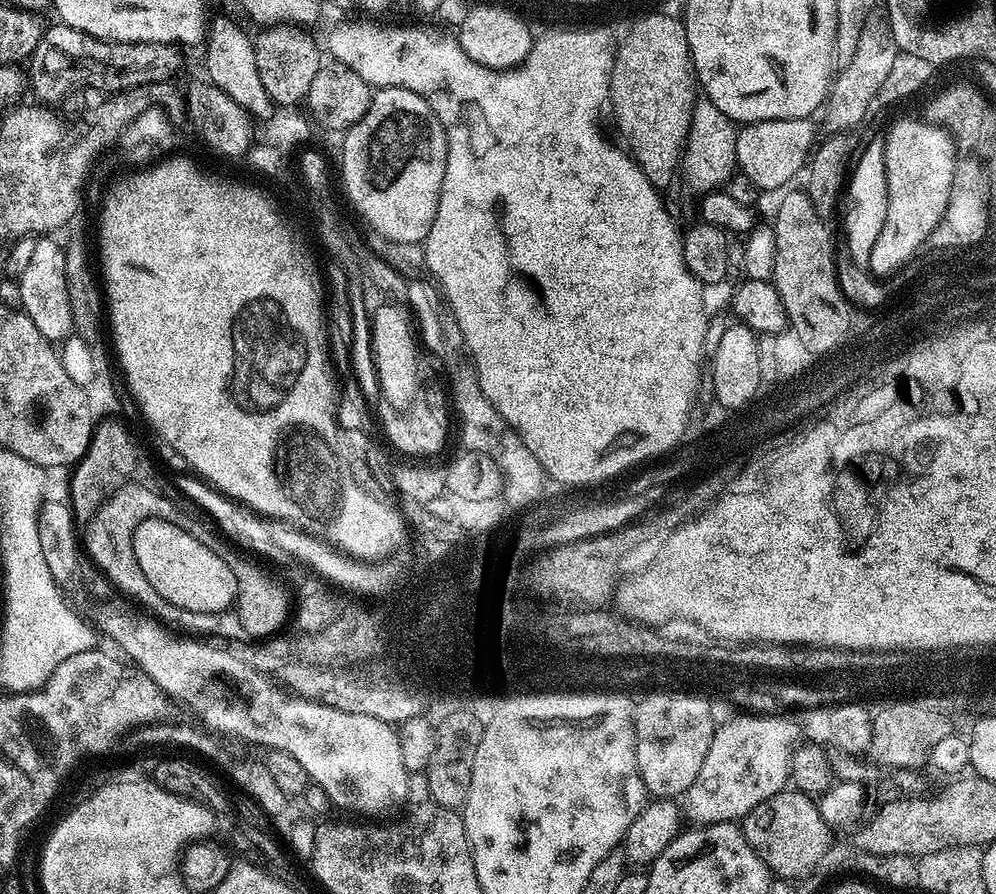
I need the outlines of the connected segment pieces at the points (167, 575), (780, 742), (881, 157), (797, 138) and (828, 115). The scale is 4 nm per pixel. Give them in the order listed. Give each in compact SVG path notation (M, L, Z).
M149 518L143 520L134 530L135 557L142 568L145 580L152 590L162 594L166 602L185 610L226 612L236 603L236 580L230 566L202 546L198 538L179 528L170 518Z
M736 714L733 720L721 723L710 742L710 750L706 750L706 759L702 762L702 770L698 770L698 778L688 787L682 797L682 812L692 819L696 826L706 824L726 824L740 822L758 802L766 802L774 794L785 791L790 780L790 765L794 745L798 740L798 728L791 719L783 720L783 715Z
M883 135L880 136L874 136L871 138L870 142L868 141L863 145L863 148L861 149L860 156L856 160L856 163L851 167L849 178L846 182L846 187L844 191L844 203L846 202L845 206L843 203L842 206L842 212L844 208L844 216L842 218L842 222L844 224L844 236L842 236L844 243L847 246L847 249L850 250L850 256L851 260L854 262L856 266L859 268L865 268L868 266L870 262L870 253L874 248L874 244L878 240L878 235L882 232L883 223L886 222L886 211L887 207L889 205L889 190L888 190L888 179L886 178L886 166L885 166L885 137Z
M811 119L759 120L743 125L736 134L736 167L750 178L760 190L783 189L796 175L805 171L810 153L817 143L818 135L812 129Z
M870 12L863 24L862 33L858 38L857 53L849 65L839 69L833 79L828 96L822 108L824 129L827 133L847 132L857 129L858 125L871 111L871 105L878 90L882 88L886 77L894 66L894 58L900 53L894 42L892 30L885 13Z

